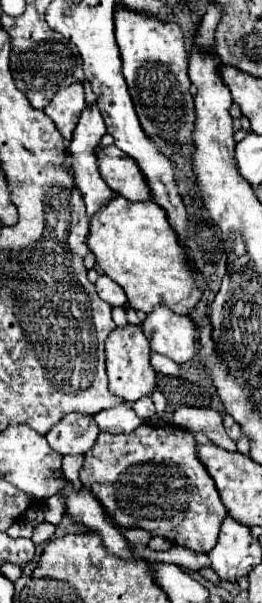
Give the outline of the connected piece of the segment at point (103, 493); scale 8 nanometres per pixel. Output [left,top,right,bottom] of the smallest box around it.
[79,425,227,553]

